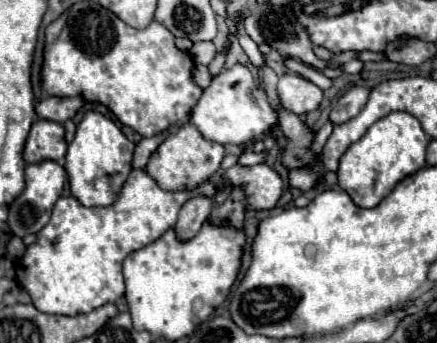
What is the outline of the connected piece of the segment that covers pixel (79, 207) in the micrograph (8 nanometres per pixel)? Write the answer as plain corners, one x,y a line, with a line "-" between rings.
131,170
113,206
85,208
77,198
59,198
53,206
49,224
37,232
37,242
31,244
19,262
19,284
29,292
33,306
45,314
77,316
91,312
109,302
117,302
125,294
121,264
133,250
157,240
177,222
179,208
189,198
205,194
215,196
211,182
185,192
167,192
147,176
145,170

